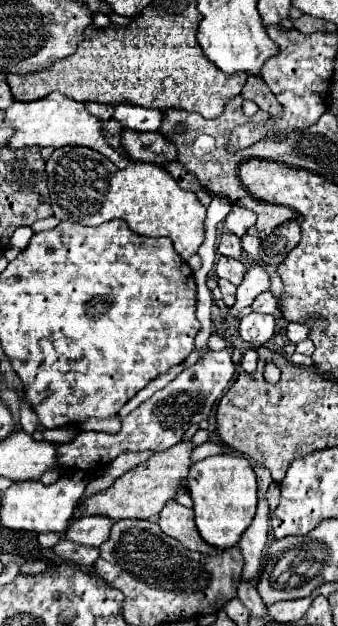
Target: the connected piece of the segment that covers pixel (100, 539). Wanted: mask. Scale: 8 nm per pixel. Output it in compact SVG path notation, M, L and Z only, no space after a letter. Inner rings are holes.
M82 516L66 532L66 538L84 546L102 546L110 536L112 524L114 520L108 516Z

